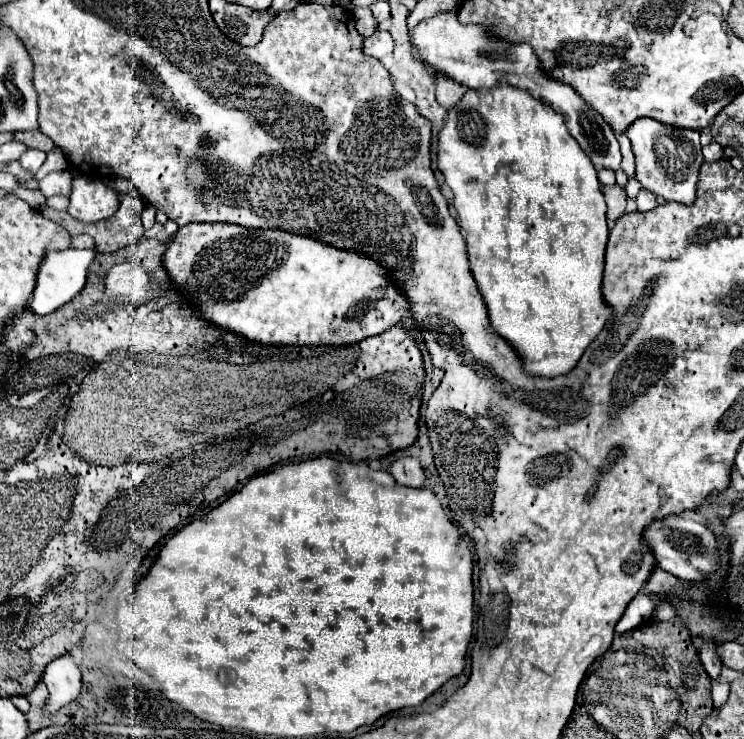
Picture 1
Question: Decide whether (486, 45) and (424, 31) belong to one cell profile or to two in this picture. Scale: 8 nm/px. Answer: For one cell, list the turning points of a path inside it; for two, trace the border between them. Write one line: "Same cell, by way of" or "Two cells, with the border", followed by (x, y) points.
Same cell, by way of (455, 47)

